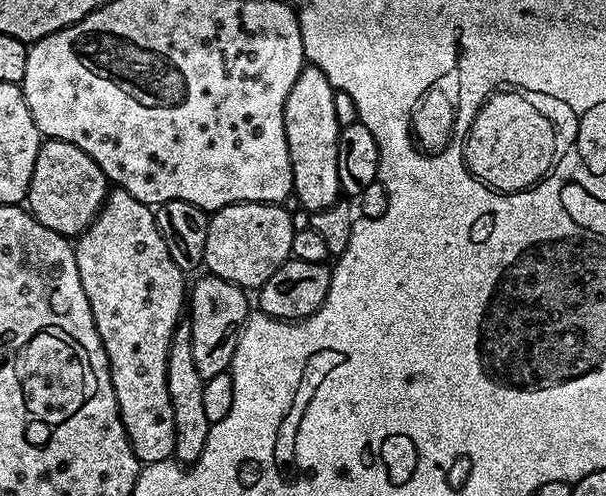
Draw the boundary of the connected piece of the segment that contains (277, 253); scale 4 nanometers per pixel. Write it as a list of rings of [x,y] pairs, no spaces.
[[[236,202],[230,206],[224,206],[221,210],[212,211],[207,228],[204,269],[231,284],[246,288],[252,288],[252,286],[259,288],[267,280],[271,280],[273,273],[291,257],[291,240],[295,223],[292,216],[284,210],[285,208],[284,205],[271,202]]]

